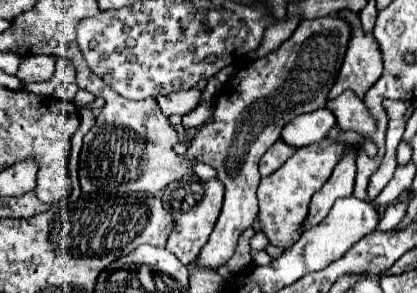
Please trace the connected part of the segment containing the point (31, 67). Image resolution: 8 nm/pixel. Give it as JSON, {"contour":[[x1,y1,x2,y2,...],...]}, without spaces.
{"contour":[[28,55,18,67,16,77,28,85,34,81,48,81,54,75,54,59,50,55]]}

